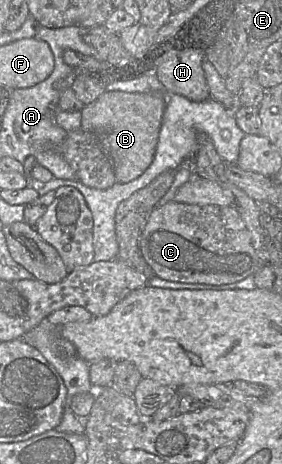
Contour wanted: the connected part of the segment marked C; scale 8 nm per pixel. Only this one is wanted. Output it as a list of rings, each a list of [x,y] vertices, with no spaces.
[[[173,200],[157,205],[149,214],[138,246],[156,277],[179,283],[231,284],[253,276],[264,266],[234,205],[198,205]]]

